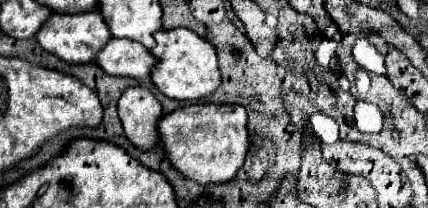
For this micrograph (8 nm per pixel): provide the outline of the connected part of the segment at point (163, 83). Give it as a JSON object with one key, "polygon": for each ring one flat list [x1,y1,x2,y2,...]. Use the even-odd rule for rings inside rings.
{"polygon":[[160,29,154,39,156,45,152,53,160,59,160,63,150,79,160,89,160,93,178,101,196,101,212,95,220,87,222,73,218,67,218,51,210,41,202,39,190,29]]}

